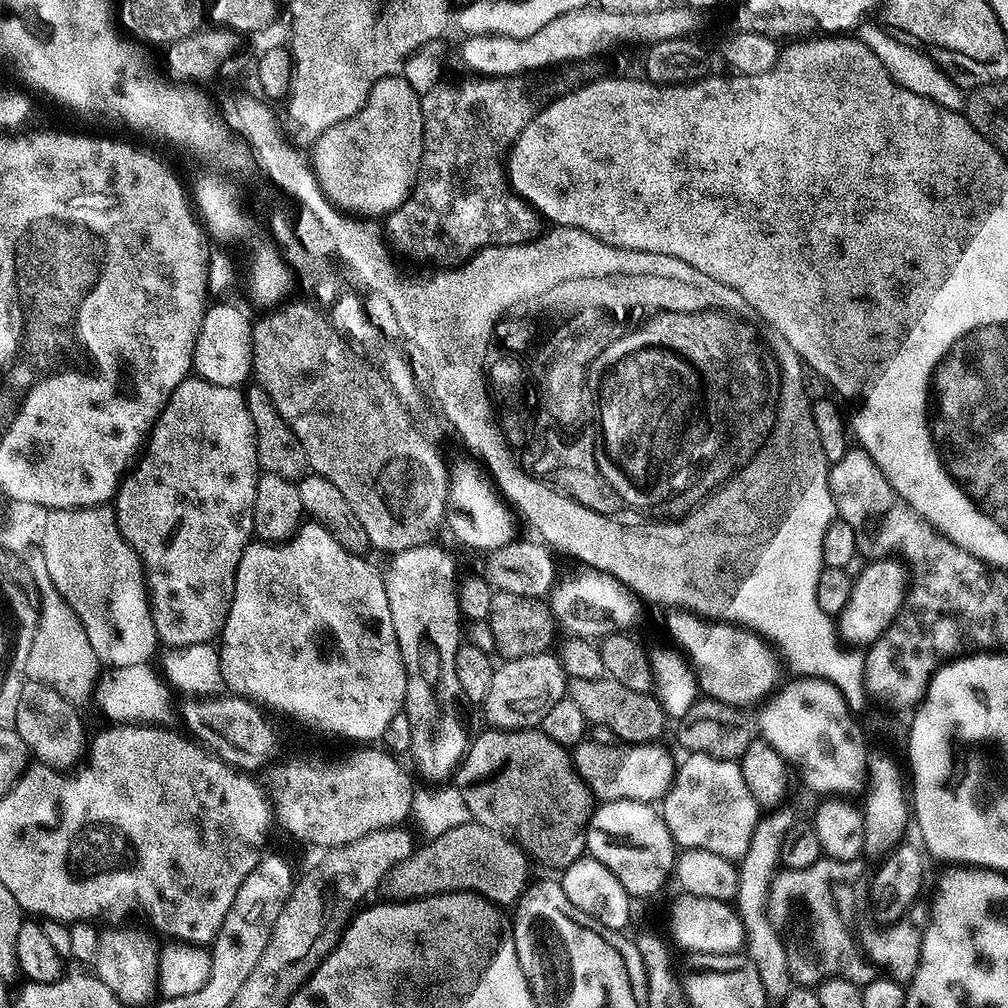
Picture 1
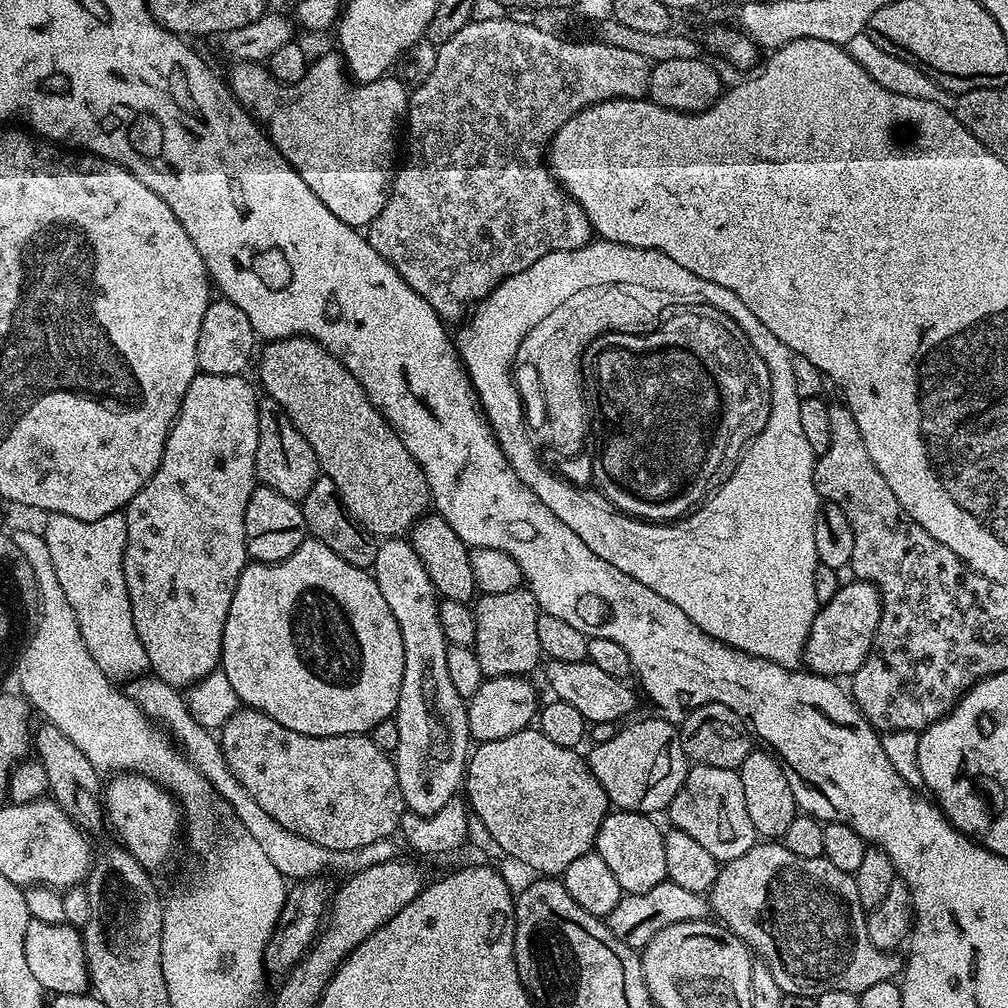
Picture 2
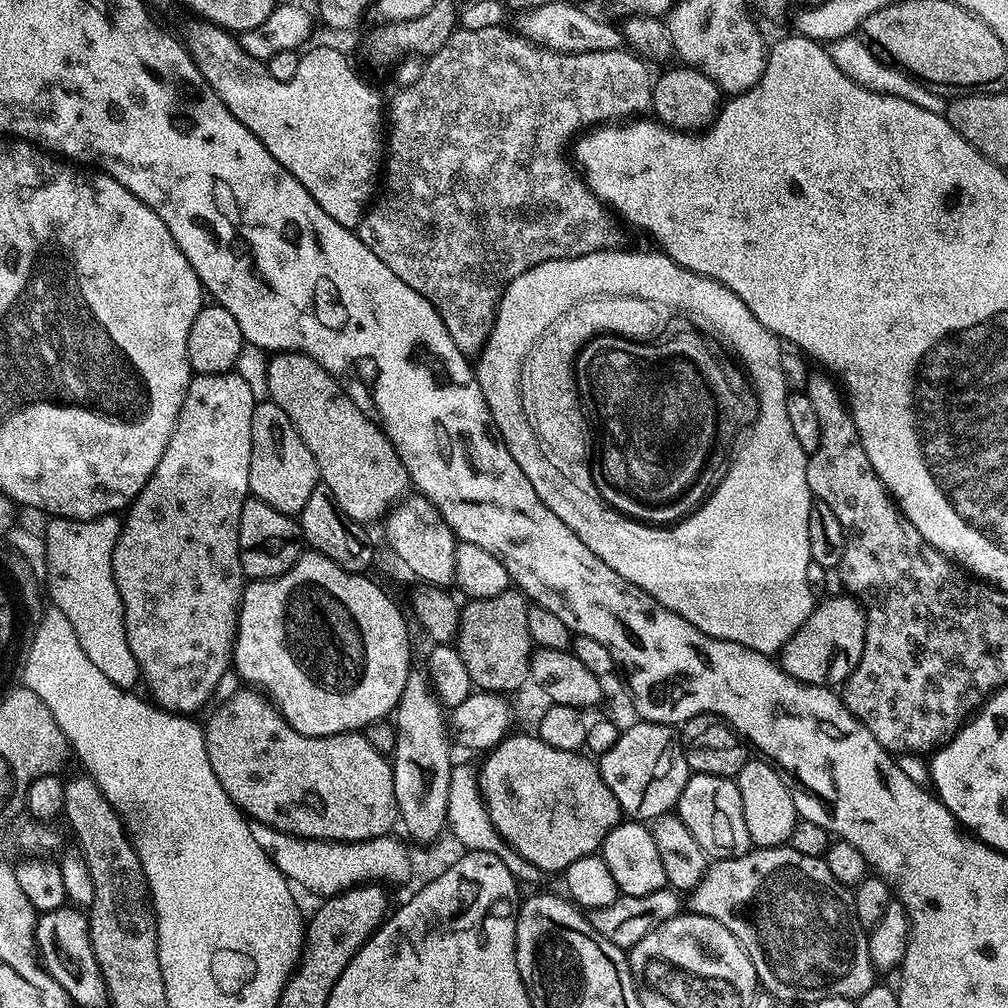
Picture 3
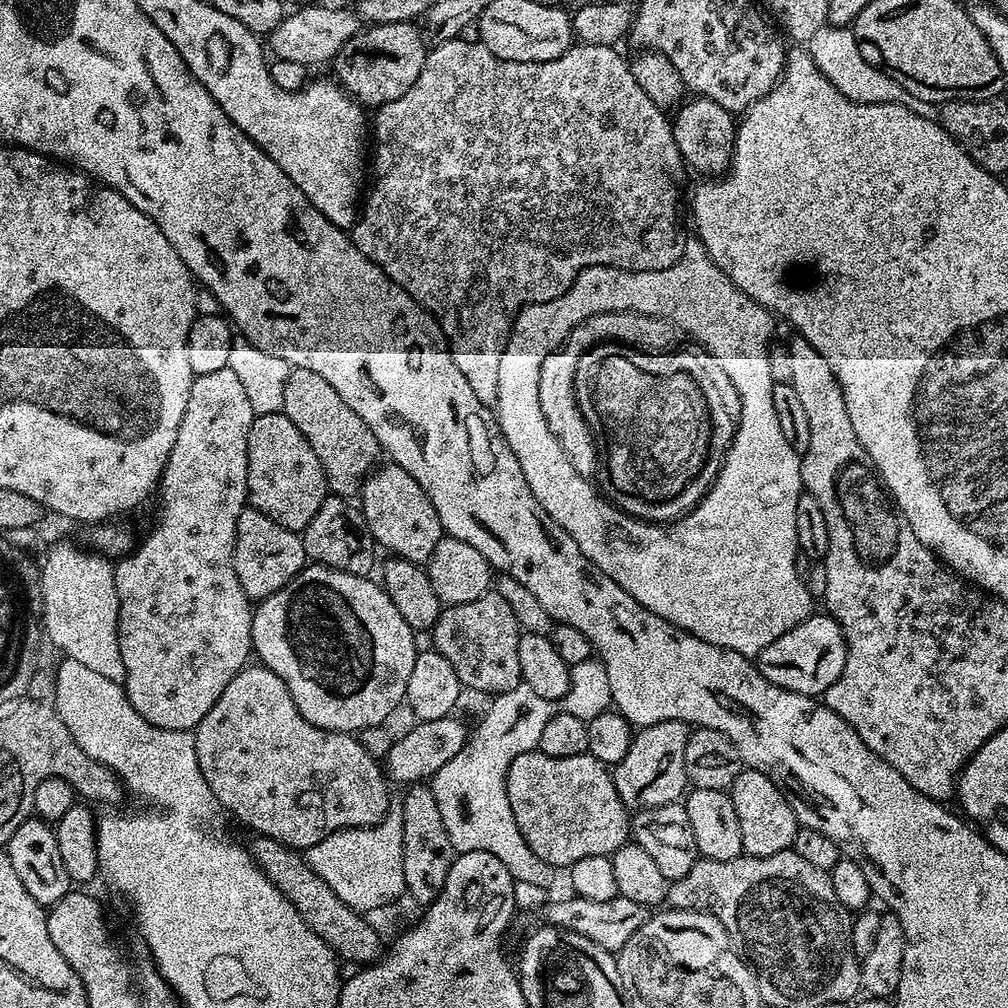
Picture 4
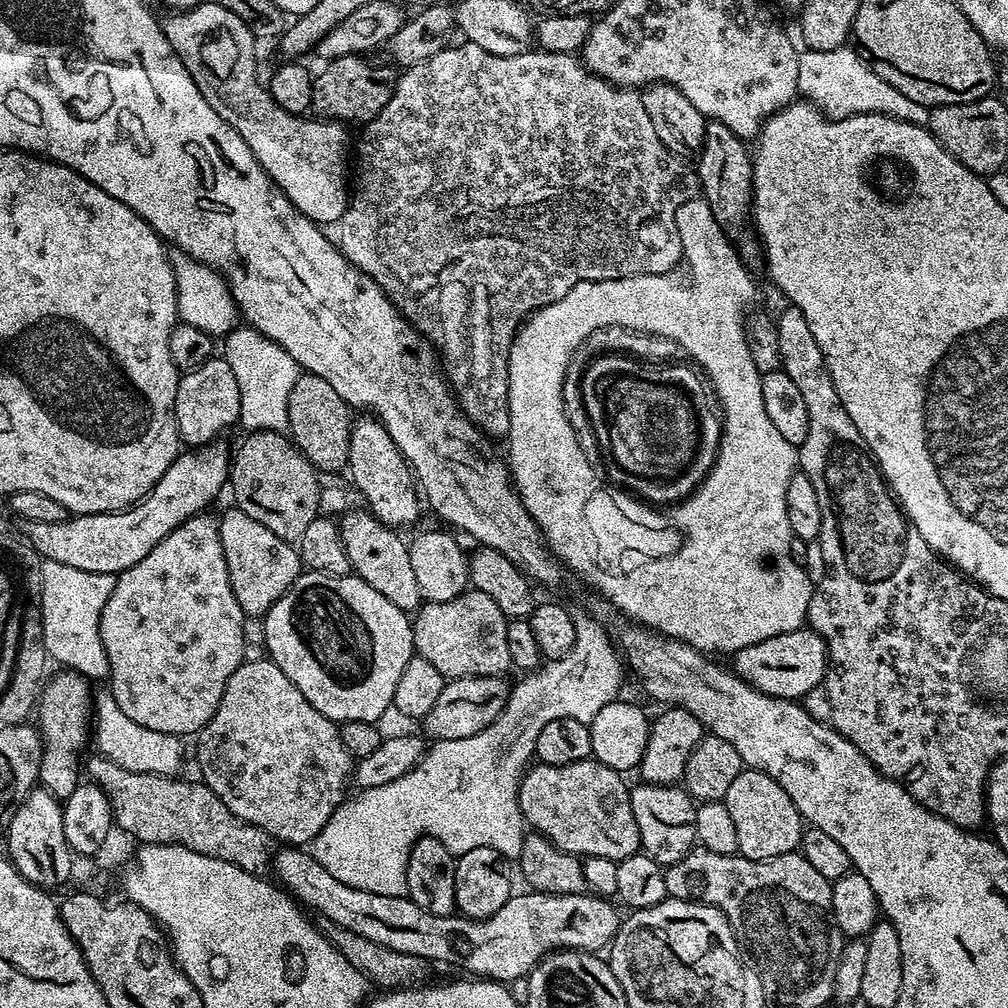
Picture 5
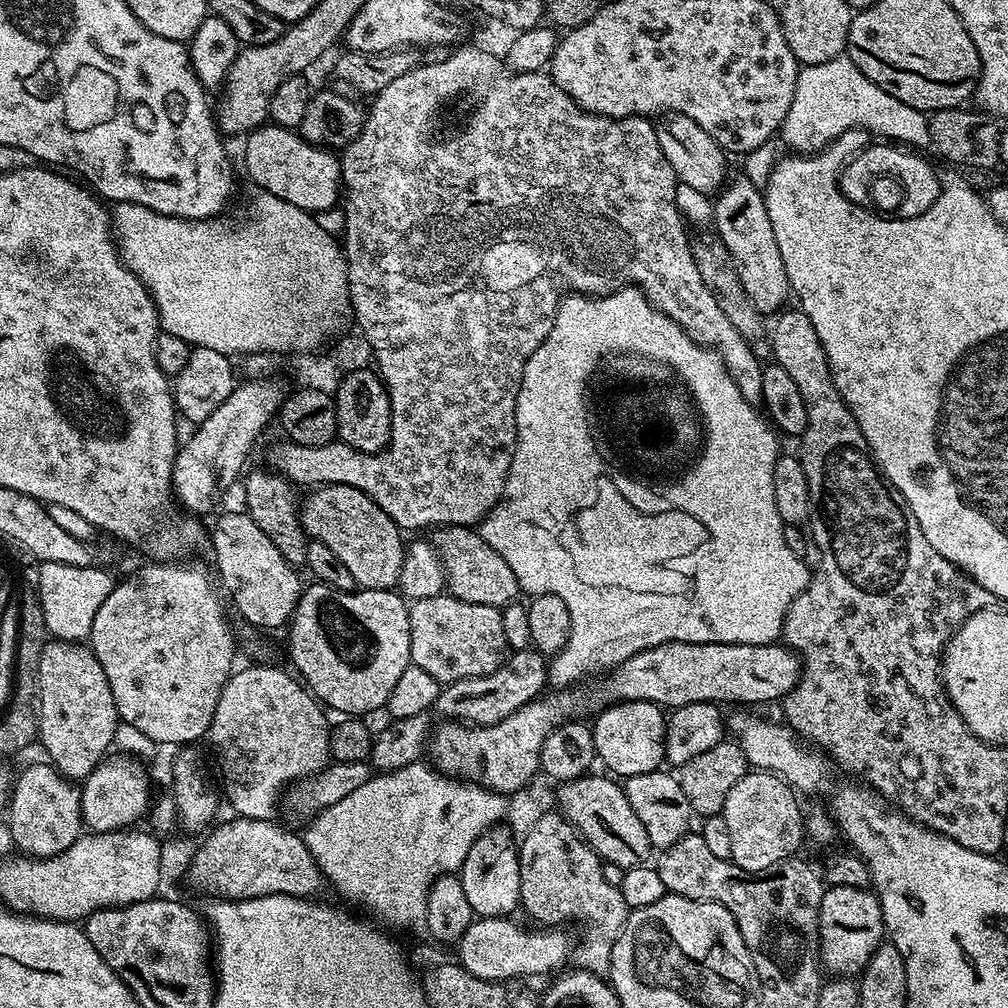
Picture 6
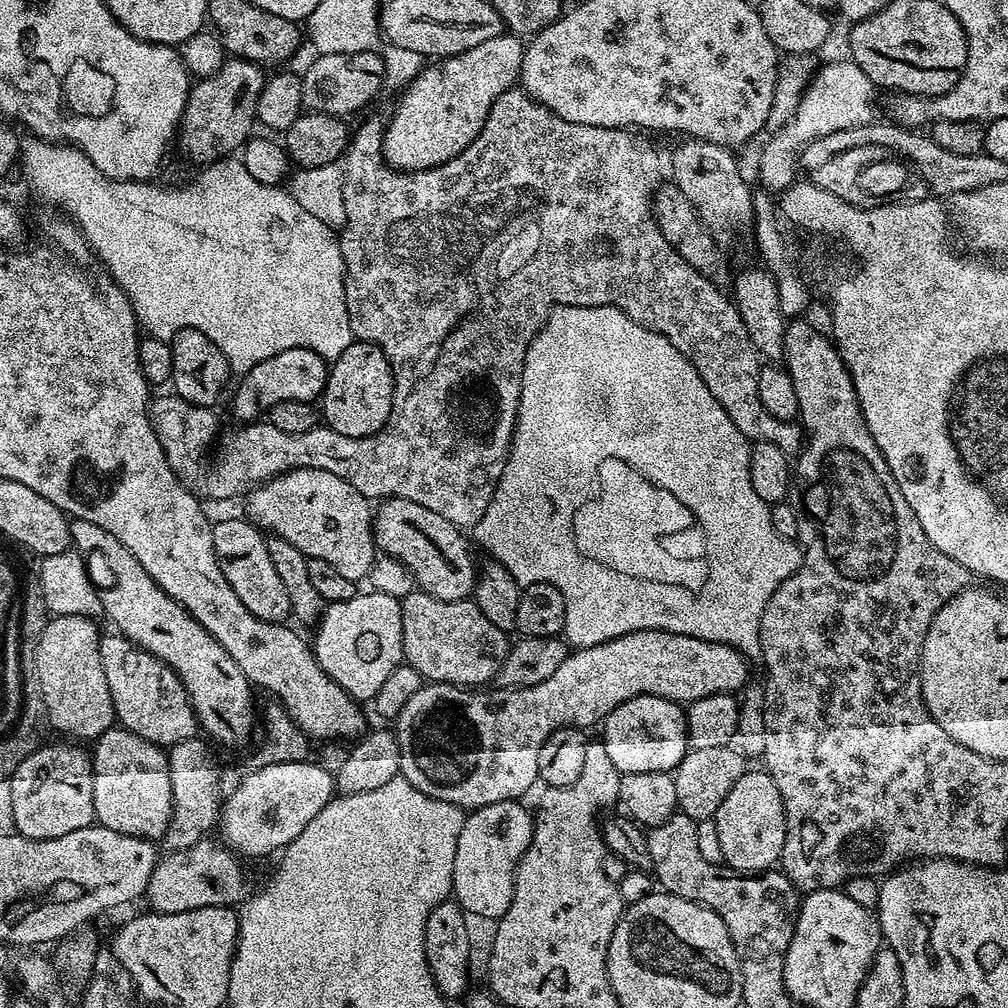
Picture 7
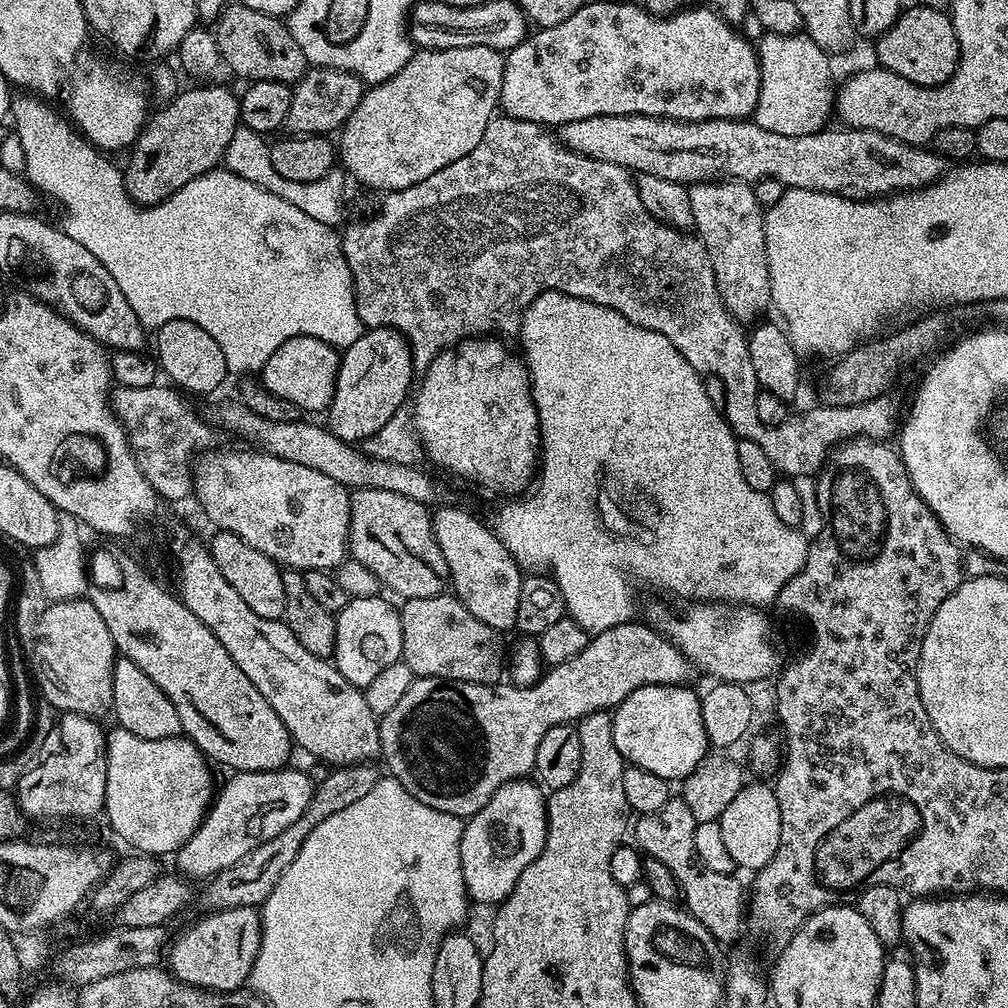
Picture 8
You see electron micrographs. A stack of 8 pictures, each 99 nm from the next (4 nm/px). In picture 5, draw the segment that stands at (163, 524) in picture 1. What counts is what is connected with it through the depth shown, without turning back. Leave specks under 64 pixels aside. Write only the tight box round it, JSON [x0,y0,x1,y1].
[100,358,246,737]

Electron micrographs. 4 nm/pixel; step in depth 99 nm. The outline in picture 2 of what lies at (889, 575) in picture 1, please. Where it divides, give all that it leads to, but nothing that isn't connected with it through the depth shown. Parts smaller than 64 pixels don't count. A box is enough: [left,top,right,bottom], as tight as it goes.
[802,580,880,678]

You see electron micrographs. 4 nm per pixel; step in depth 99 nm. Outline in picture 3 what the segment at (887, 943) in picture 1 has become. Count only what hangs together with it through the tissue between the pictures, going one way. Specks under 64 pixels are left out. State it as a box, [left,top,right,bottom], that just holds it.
[686,846,874,1006]

